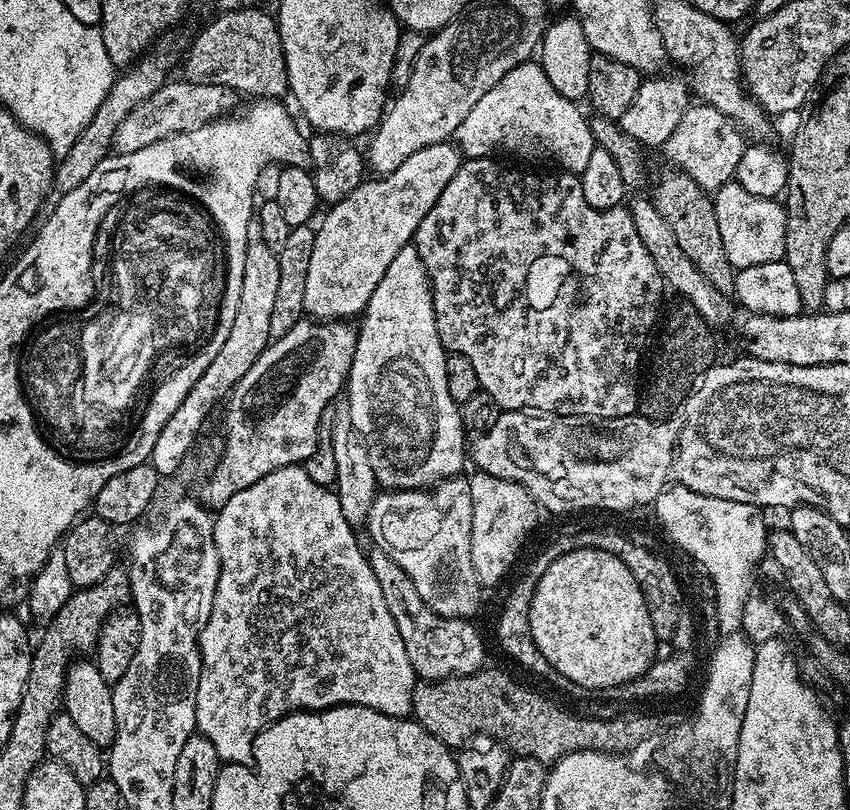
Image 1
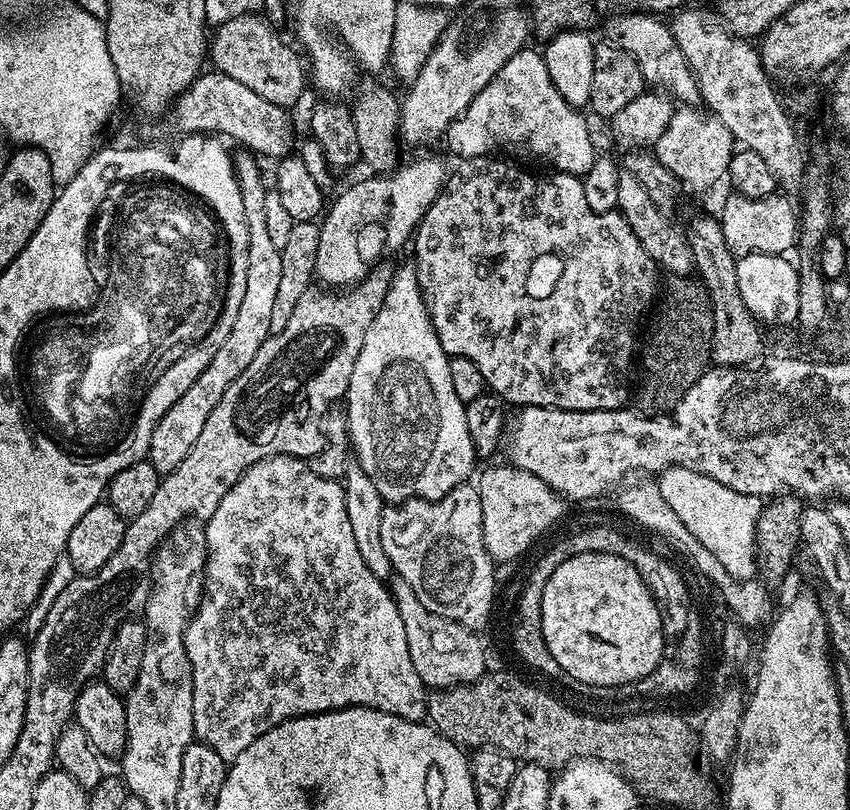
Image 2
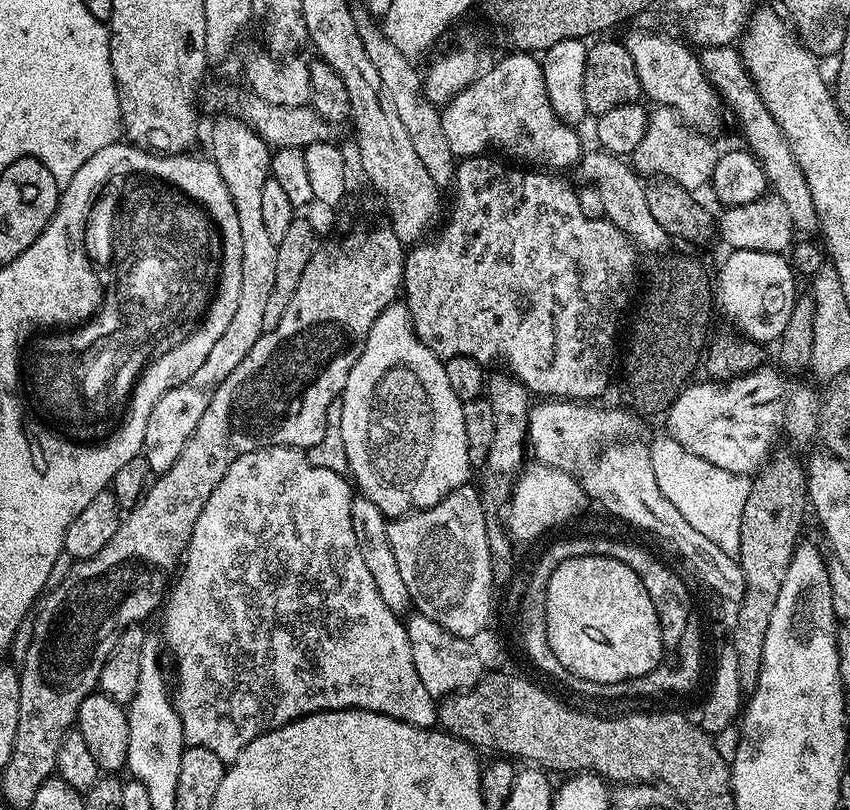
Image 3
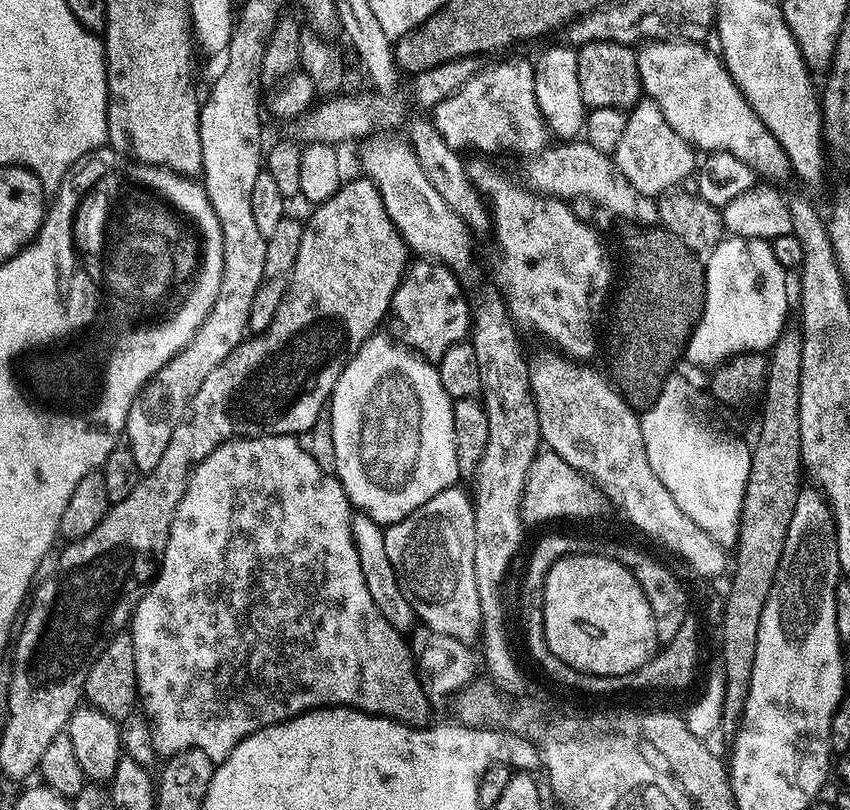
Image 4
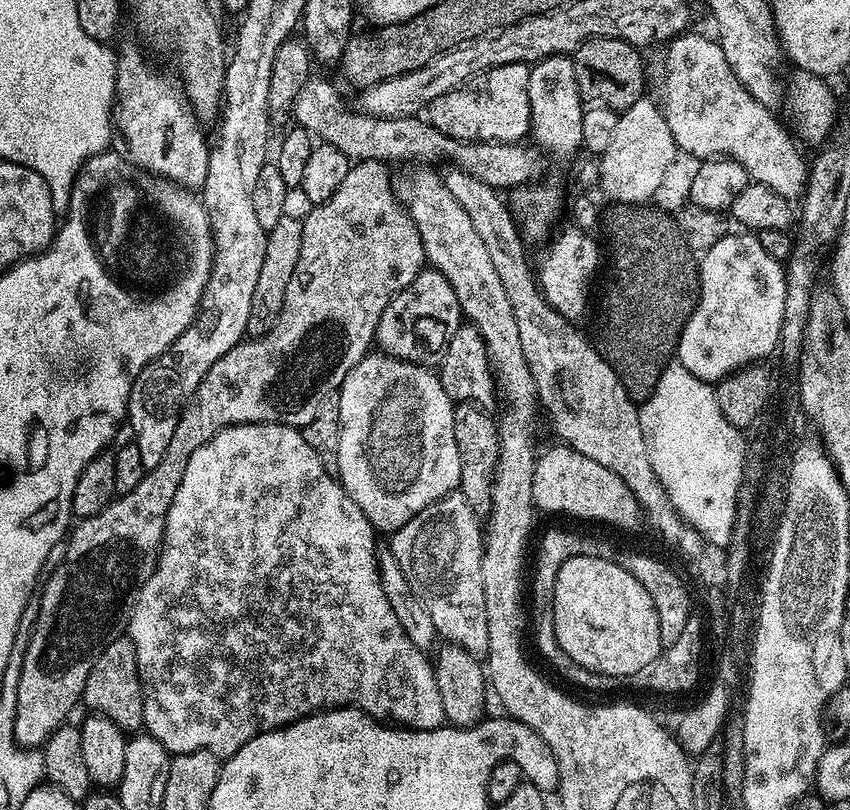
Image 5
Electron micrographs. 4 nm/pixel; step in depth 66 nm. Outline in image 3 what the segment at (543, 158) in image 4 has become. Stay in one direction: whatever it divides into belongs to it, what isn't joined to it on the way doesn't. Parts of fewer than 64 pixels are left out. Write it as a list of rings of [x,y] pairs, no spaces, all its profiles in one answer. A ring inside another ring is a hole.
[[[603,150],[595,151],[585,151],[583,153],[578,169],[580,168],[581,174],[588,179],[585,181],[589,185],[595,186],[600,192],[600,196],[603,197],[604,212],[607,219],[628,233],[643,251],[645,248],[648,252],[661,253],[664,250],[662,248],[670,243],[670,237],[665,228],[658,222],[658,218],[654,218],[654,214],[650,210],[650,202],[648,201],[649,189],[646,187],[645,181],[623,159],[617,158]]]

